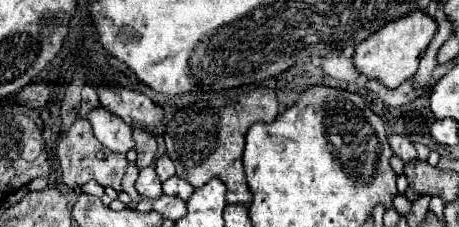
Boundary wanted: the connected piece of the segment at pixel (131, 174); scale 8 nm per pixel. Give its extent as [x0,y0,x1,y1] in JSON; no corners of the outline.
[124,164,140,202]

